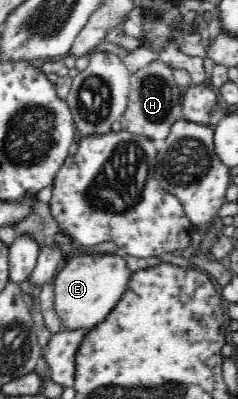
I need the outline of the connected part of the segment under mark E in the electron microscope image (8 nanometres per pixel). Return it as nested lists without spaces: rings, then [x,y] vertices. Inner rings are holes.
[[[119,253],[95,256],[77,254],[67,258],[53,280],[55,282],[55,311],[61,320],[62,330],[91,330],[95,324],[101,324],[127,292],[131,276],[125,260]]]

